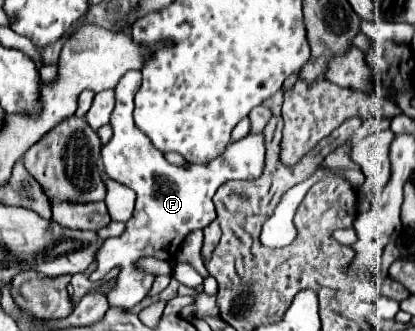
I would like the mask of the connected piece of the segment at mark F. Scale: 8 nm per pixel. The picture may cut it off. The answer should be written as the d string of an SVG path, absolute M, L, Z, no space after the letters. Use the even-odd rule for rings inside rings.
M132 70L122 76L116 86L116 108L112 112L112 140L102 148L104 172L108 178L132 188L136 192L136 210L134 216L126 222L126 230L118 238L108 238L102 242L102 248L96 256L97 269L90 276L92 282L101 282L108 270L119 266L120 272L116 284L106 292L110 306L132 310L140 304L154 282L154 274L136 268L140 258L160 258L172 260L178 252L182 240L198 228L206 228L214 218L216 210L212 204L212 196L228 180L256 180L264 172L264 134L248 132L242 140L226 146L220 158L206 164L186 164L172 166L166 162L160 150L152 146L146 134L142 134L132 118L134 96L140 88L142 74ZM122 271L122 272L121 272Z

